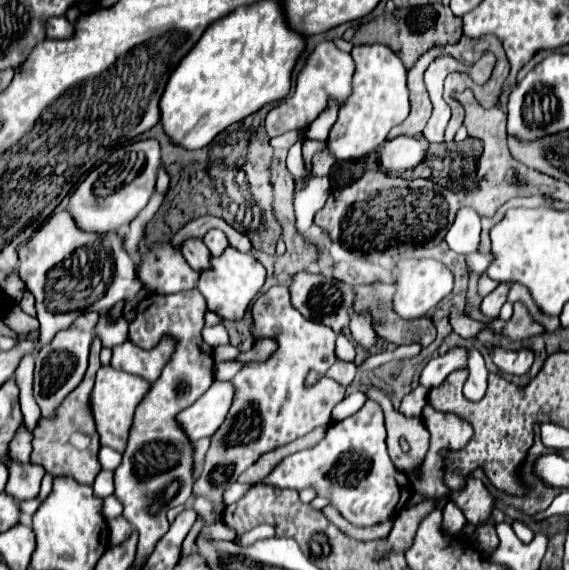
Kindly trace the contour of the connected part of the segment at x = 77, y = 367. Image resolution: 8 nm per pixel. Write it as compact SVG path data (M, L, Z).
M84 311L84 315L78 315L78 319L68 329L58 331L50 341L50 345L38 353L34 369L34 397L42 409L42 415L50 415L62 403L64 395L68 395L72 389L80 385L88 367L88 351L94 339L96 319L98 313Z

